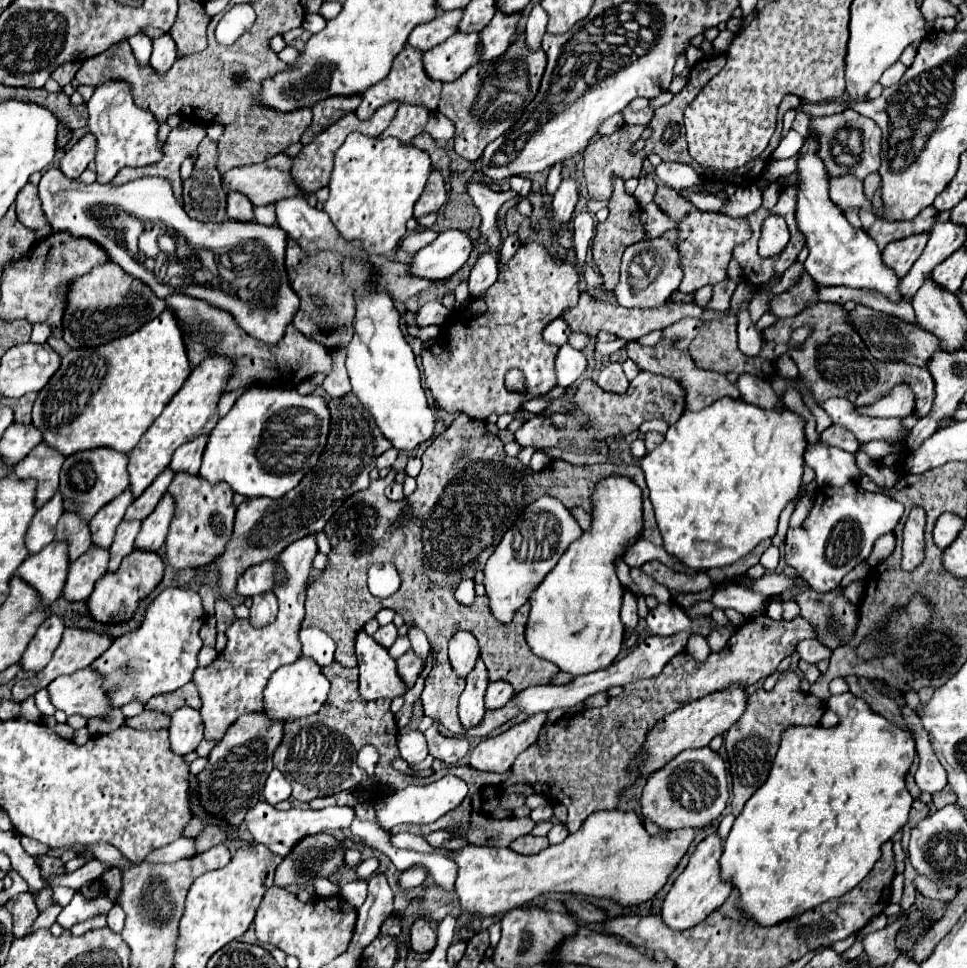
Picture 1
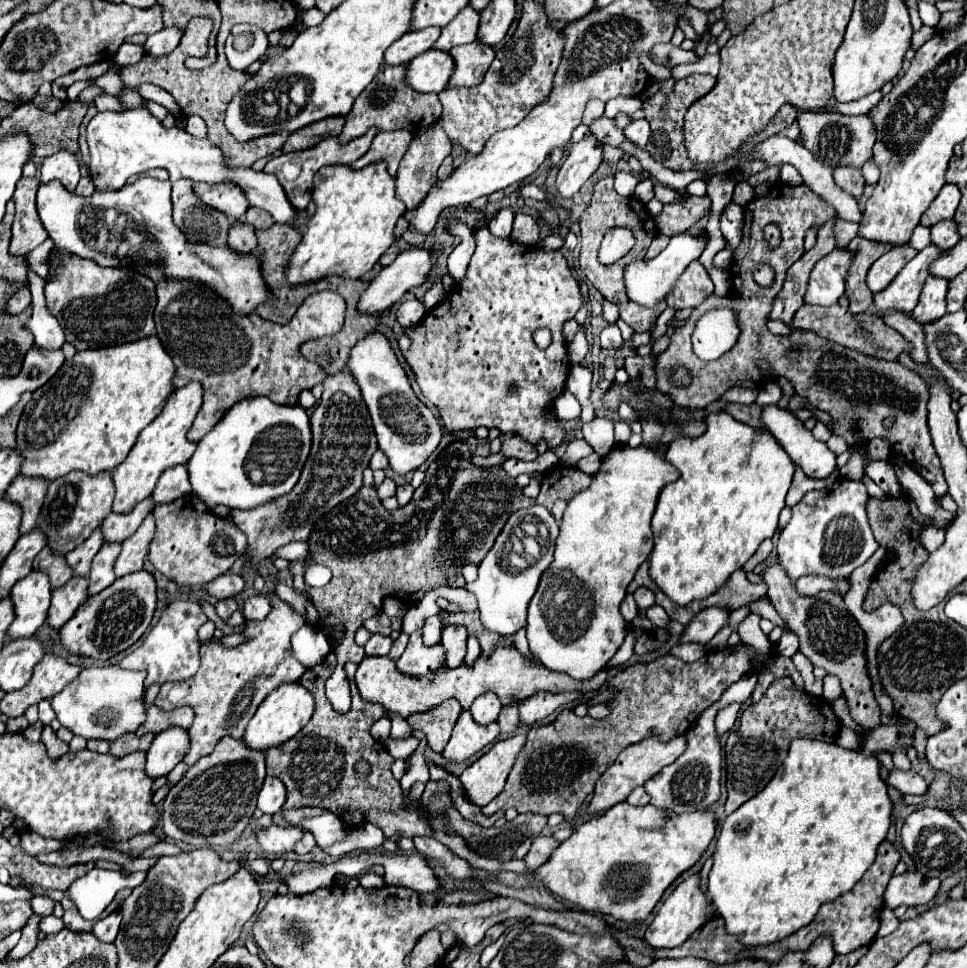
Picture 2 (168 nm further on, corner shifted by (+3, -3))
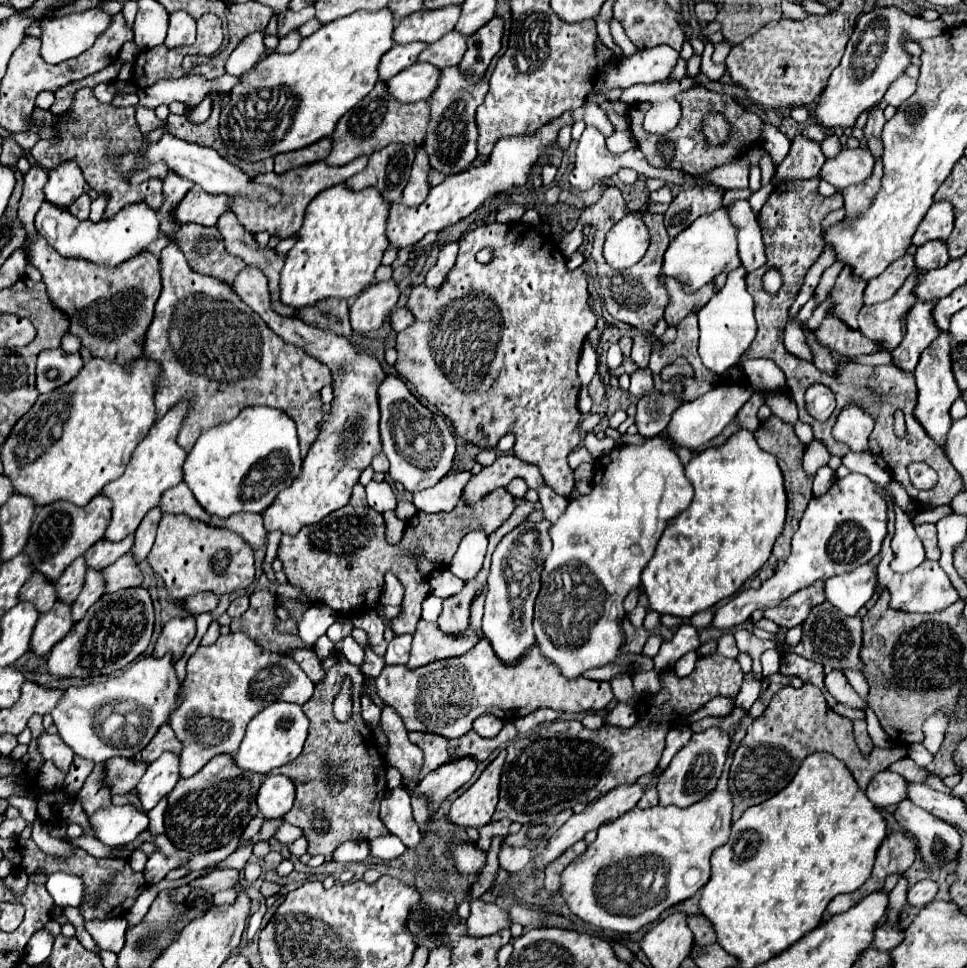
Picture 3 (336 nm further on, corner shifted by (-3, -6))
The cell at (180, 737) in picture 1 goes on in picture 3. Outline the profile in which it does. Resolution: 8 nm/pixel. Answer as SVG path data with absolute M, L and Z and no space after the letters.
M165 752L153 764L147 766L147 772L143 774L135 788L135 792L139 792L137 796L141 800L143 812L155 808L155 804L161 798L165 798L175 788L177 782L179 782L179 756Z

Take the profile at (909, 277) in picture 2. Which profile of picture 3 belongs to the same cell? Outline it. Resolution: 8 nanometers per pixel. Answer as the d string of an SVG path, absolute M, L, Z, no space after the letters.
M915 272L913 276L901 286L901 290L889 298L887 302L879 302L873 306L863 306L857 320L859 320L859 332L867 336L869 340L879 344L879 350L891 352L895 350L903 340L903 320L907 318L907 312L911 310L911 304L915 304Z

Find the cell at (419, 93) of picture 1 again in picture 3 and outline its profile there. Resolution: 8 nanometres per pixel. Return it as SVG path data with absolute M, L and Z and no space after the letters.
M377 82L375 88L337 122L335 132L331 134L333 148L325 162L331 166L345 166L359 156L369 156L385 148L391 142L419 148L423 144L423 132L427 128L427 120L429 120L429 104L425 100L415 104L399 104L387 92L385 82Z

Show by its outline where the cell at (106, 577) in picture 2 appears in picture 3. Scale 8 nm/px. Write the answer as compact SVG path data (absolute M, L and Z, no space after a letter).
M87 570L87 576L85 576L85 584L75 600L75 604L71 606L71 618L75 622L79 622L85 612L103 596L103 578L101 578L101 572L95 572L95 570Z

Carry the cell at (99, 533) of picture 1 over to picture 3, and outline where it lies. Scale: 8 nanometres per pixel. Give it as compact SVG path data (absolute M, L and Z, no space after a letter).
M79 558L79 560L75 560L75 564L71 564L71 568L67 568L67 572L63 572L63 576L55 582L57 600L61 600L65 604L75 602L75 598L79 596L79 588L83 586L85 570L87 570L87 566L83 566L83 558Z

